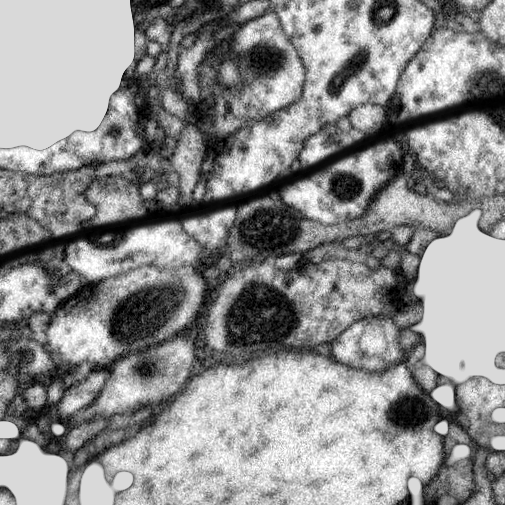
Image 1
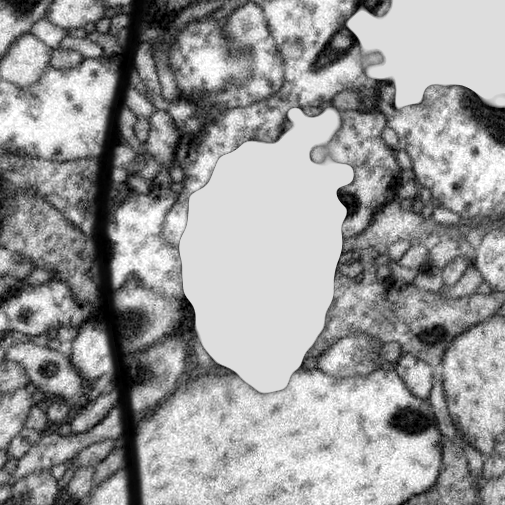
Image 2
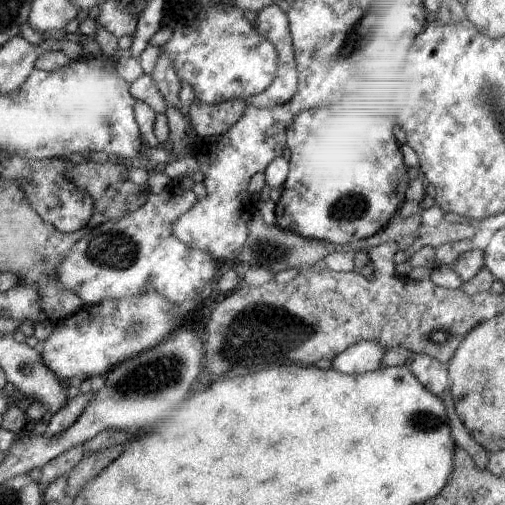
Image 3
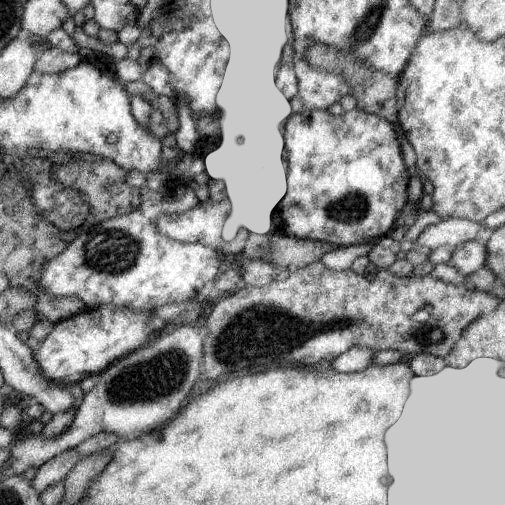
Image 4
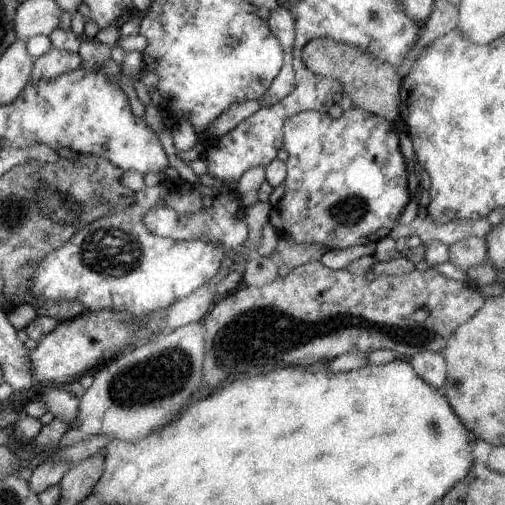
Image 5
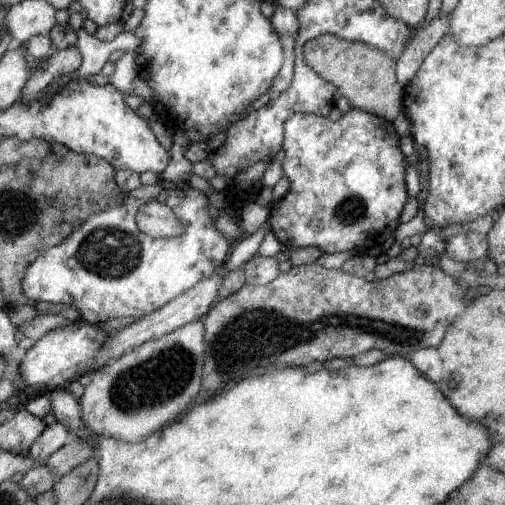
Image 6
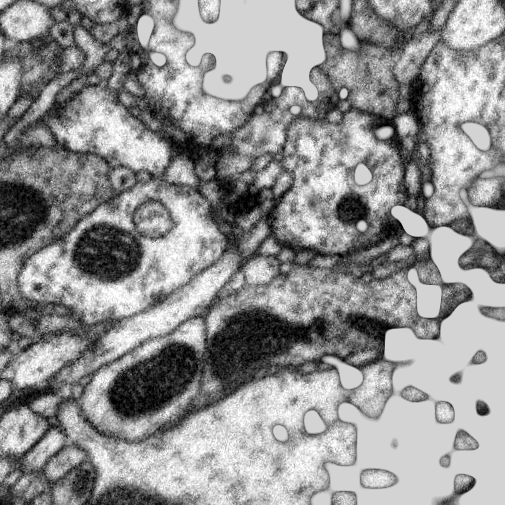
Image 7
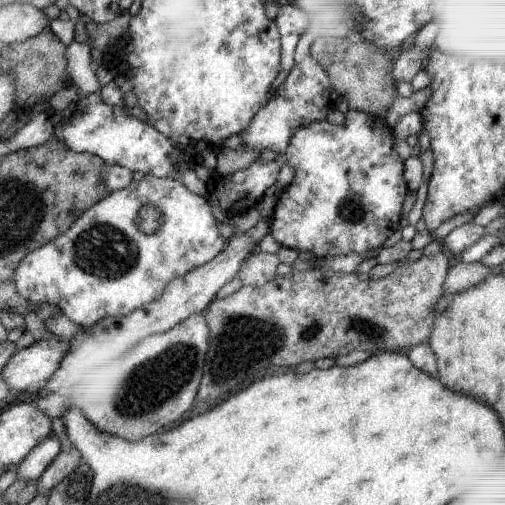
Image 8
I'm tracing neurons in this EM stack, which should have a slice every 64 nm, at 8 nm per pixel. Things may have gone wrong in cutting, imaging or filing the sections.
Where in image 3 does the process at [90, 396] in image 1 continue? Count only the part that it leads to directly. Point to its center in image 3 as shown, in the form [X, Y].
[62, 421]

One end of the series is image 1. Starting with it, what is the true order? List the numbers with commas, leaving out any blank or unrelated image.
1, 2, 3, 4, 5, 6, 7, 8

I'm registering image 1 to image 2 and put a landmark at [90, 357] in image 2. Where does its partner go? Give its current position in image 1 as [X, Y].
[63, 343]

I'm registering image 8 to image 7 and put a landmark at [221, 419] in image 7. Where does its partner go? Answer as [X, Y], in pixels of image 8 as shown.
[221, 419]

